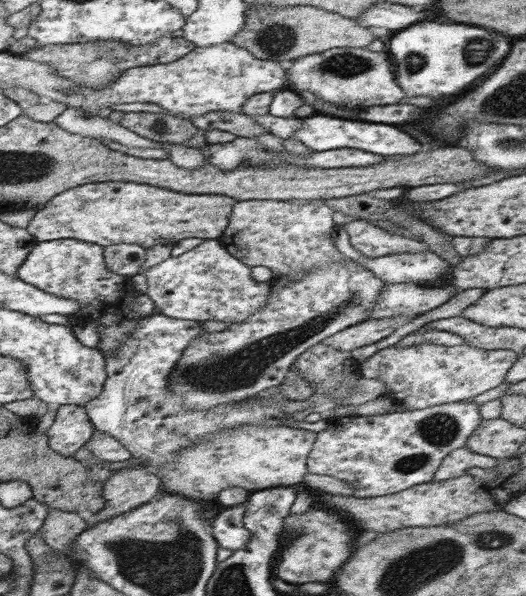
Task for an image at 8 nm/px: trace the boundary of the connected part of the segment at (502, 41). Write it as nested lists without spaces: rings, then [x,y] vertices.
[[[425,20],[396,31],[389,41],[389,55],[399,69],[399,83],[407,97],[441,97],[473,89],[497,69],[499,59],[509,57],[509,37],[469,25],[441,25]]]

